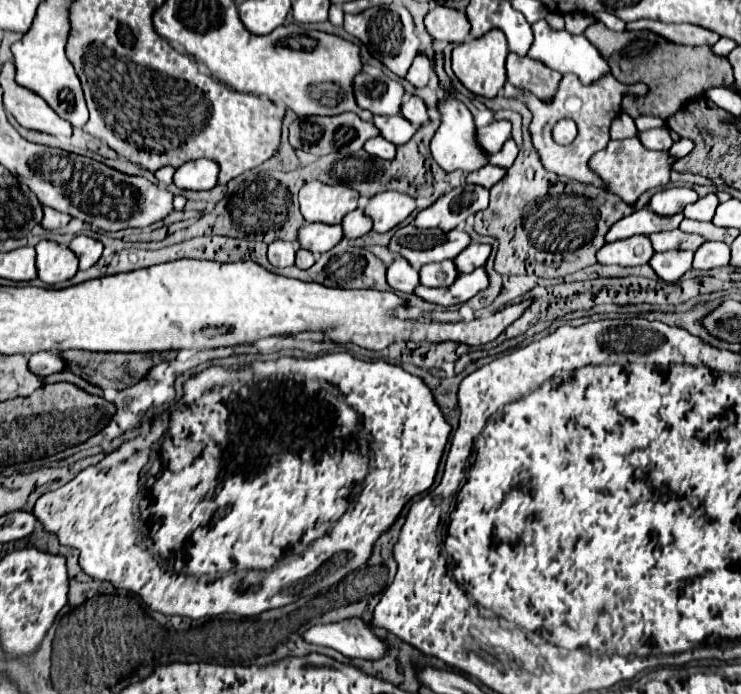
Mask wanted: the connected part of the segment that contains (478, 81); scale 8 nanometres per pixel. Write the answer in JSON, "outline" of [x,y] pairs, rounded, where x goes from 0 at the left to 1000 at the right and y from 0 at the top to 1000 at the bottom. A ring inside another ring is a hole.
{"outline":[[[663,43],[657,52],[649,52],[646,58],[633,58],[611,69],[611,104],[622,115],[622,121],[636,130],[638,135],[665,141],[671,138],[673,127],[682,121],[682,84],[684,84],[684,58],[679,46]]]}

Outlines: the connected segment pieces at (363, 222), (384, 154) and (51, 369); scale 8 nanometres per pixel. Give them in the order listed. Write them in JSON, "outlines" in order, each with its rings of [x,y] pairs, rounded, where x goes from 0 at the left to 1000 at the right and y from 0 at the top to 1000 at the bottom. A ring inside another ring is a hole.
{"outlines":[[[[482,300],[479,305],[463,314],[460,326],[463,326],[463,346],[479,346],[479,343],[493,340],[501,331],[501,317],[490,311],[487,300]]],[[[506,196],[493,207],[493,216],[501,225],[511,225],[517,231],[530,231],[533,228],[533,207],[528,207],[525,202],[520,202],[517,196]]],[[[53,507],[39,516],[39,533],[53,542],[66,542],[74,536],[85,536],[85,519],[80,519],[80,507]]]]}

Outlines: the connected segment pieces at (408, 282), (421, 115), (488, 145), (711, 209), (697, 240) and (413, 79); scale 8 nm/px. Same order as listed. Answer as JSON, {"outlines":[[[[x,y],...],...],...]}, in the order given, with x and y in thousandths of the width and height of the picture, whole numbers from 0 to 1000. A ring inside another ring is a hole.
{"outlines":[[[[536,369],[533,378],[522,386],[522,406],[530,418],[538,421],[557,421],[565,412],[565,392],[544,375],[544,369]]],[[[555,138],[555,141],[549,141],[549,144],[544,147],[541,164],[544,164],[555,179],[560,179],[560,182],[568,182],[568,179],[574,179],[574,176],[579,173],[576,150],[574,150],[568,141],[563,141],[563,138]]],[[[668,173],[657,182],[644,184],[644,202],[646,207],[652,207],[652,216],[657,216],[660,222],[673,219],[673,213],[679,213],[682,202],[690,199],[690,176],[684,173]]],[[[954,280],[949,285],[943,285],[941,291],[930,294],[922,308],[924,314],[933,314],[933,317],[960,317],[962,308],[965,308],[965,300],[968,300],[968,282],[965,280]]],[[[900,331],[900,334],[884,334],[876,340],[881,349],[884,363],[897,360],[941,360],[951,346],[943,337],[924,337],[919,331]]],[[[563,75],[549,110],[547,110],[557,124],[576,124],[579,112],[582,112],[582,89],[576,86],[576,81],[571,81],[571,75]]]]}

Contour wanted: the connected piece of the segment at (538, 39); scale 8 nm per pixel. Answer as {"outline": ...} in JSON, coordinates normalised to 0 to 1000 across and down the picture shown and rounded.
{"outline":[[[735,29],[722,32],[717,40],[719,40],[719,52],[722,52],[719,63],[714,69],[717,84],[730,86],[733,92],[738,92],[741,98],[746,98],[757,107],[771,104],[787,121],[800,121],[803,115],[811,115],[816,107],[825,107],[819,86],[814,86],[814,81],[808,81],[808,72],[787,49],[776,52],[776,49],[768,49],[765,43],[744,43]]]}

